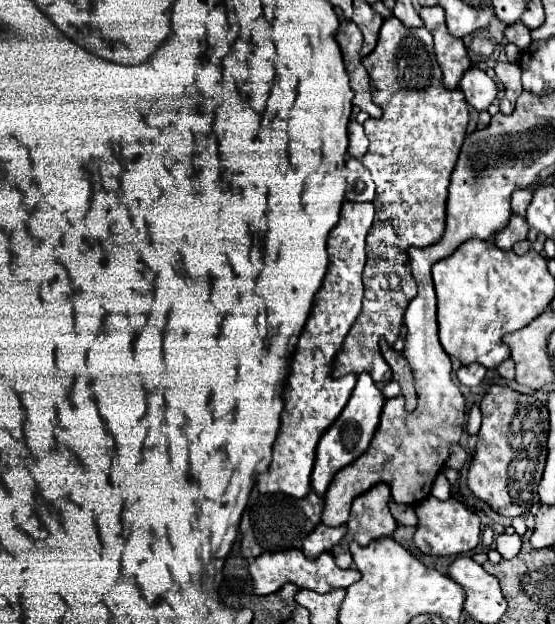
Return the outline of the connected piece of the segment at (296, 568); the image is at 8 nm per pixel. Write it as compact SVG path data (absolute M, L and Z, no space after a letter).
M301 550L265 552L249 564L249 574L251 574L251 580L253 580L253 592L259 594L259 596L273 594L287 582L295 584L297 588L307 588L307 590L325 594L325 592L331 592L335 588L349 588L351 584L355 584L361 578L361 574L353 568L349 568L349 570L337 568L335 558L331 554L321 554L317 560L307 560L307 556L303 556Z

